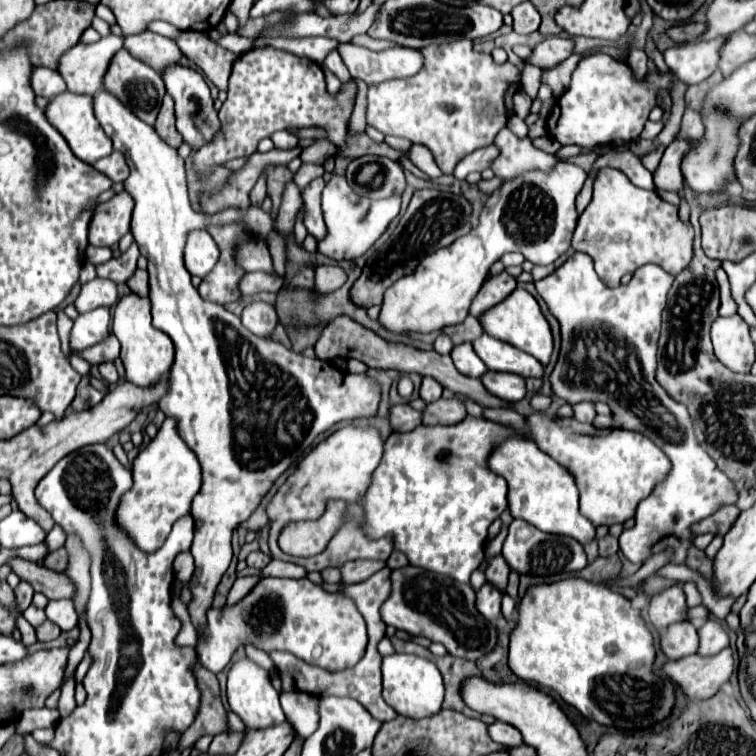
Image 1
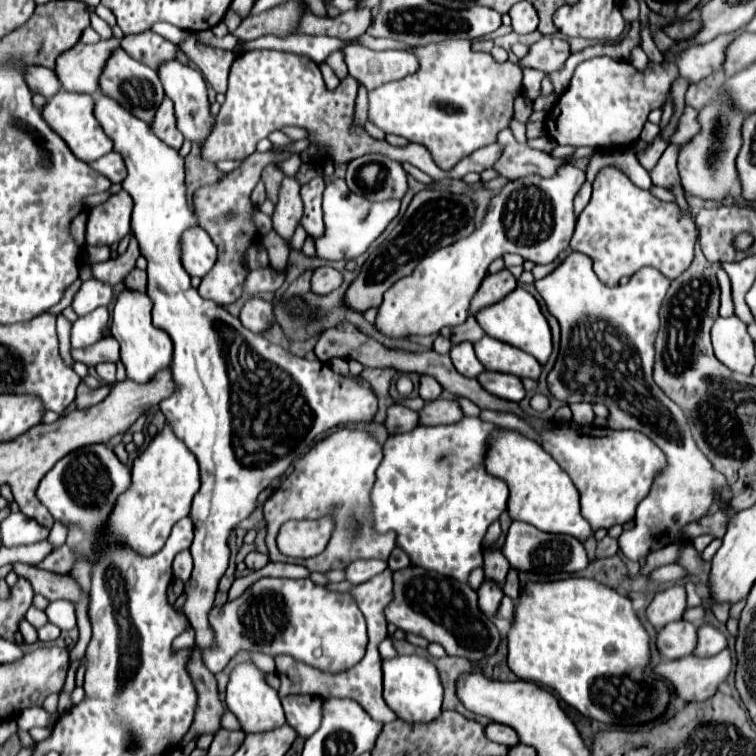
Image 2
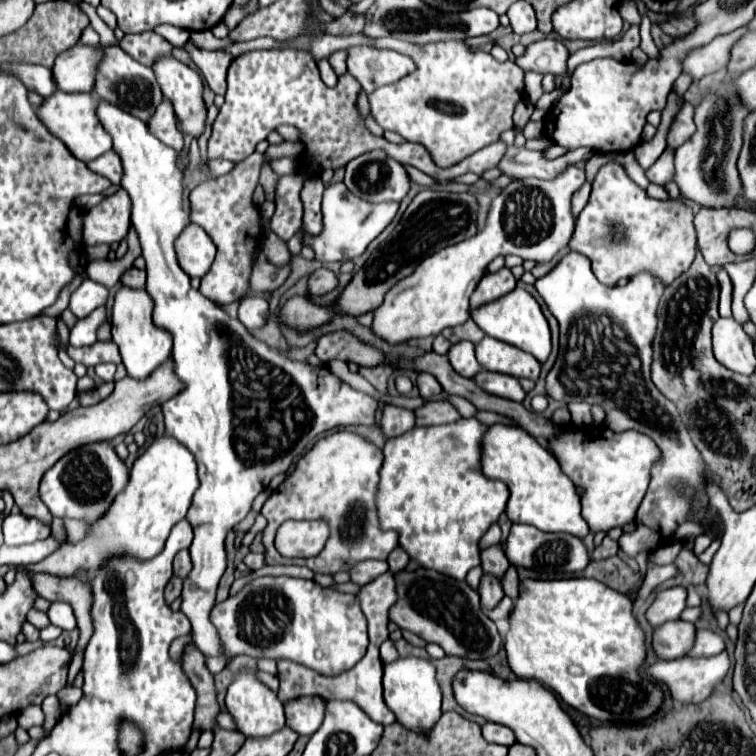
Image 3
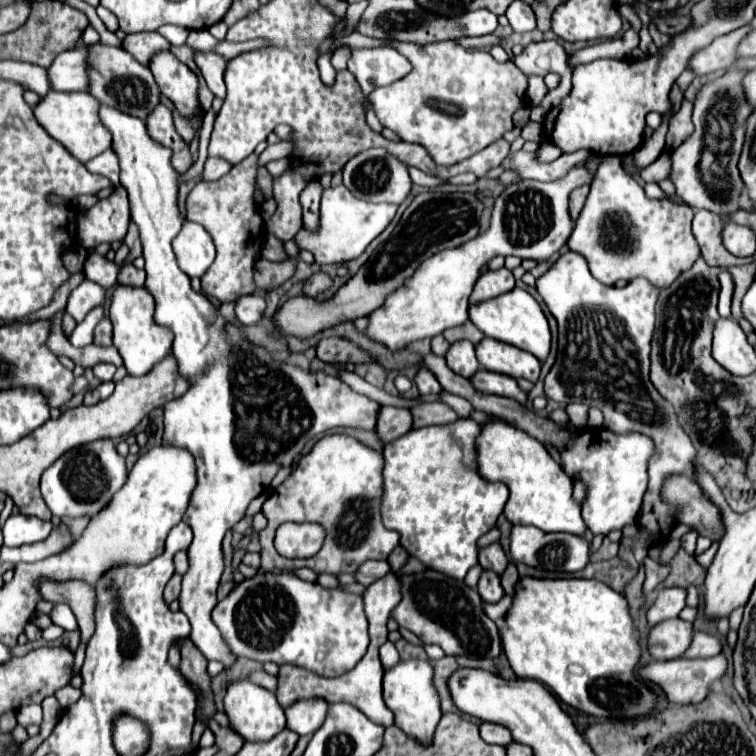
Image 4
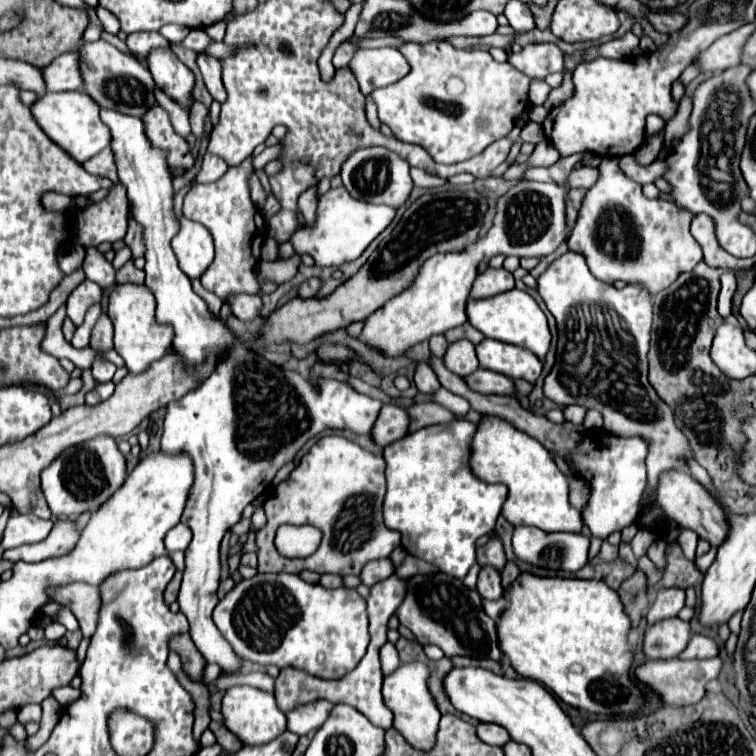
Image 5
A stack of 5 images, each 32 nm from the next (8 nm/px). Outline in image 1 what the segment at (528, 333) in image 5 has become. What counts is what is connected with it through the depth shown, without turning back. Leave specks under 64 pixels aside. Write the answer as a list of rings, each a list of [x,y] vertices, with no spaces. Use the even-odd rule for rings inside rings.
[[[516,288],[504,302],[500,302],[494,308],[490,308],[488,312],[484,312],[484,316],[480,318],[482,322],[482,328],[502,340],[502,342],[510,342],[512,346],[524,350],[526,354],[532,354],[536,360],[540,360],[544,366],[550,362],[550,356],[552,356],[552,350],[554,350],[554,342],[552,342],[552,332],[550,332],[550,324],[548,320],[544,318],[536,298],[524,290],[524,288]]]

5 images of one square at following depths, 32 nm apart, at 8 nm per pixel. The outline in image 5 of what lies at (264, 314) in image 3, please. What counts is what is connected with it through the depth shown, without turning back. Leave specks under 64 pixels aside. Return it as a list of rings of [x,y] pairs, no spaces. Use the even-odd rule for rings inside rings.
[[[240,294],[240,296],[232,296],[232,300],[228,302],[232,306],[232,312],[236,318],[250,322],[254,318],[260,316],[262,310],[262,298],[258,294]]]

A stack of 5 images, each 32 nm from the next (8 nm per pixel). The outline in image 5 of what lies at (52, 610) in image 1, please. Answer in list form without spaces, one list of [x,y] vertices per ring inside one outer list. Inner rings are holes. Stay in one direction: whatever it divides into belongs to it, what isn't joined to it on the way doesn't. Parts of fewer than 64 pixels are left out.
[[[60,606],[60,610],[56,612],[56,618],[54,618],[54,622],[58,622],[58,624],[62,624],[66,630],[78,630],[78,622],[74,620],[74,614],[70,612],[70,608],[68,606]]]

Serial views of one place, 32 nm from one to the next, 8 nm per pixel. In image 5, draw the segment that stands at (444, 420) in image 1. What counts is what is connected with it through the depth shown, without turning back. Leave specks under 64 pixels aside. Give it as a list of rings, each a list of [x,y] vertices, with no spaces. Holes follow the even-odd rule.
[[[436,402],[412,404],[412,406],[408,408],[408,414],[410,414],[410,432],[412,432],[412,430],[416,432],[416,430],[420,430],[420,428],[424,428],[424,426],[448,424],[448,422],[456,420],[456,416],[454,416],[448,408],[444,408],[444,406],[436,404]]]

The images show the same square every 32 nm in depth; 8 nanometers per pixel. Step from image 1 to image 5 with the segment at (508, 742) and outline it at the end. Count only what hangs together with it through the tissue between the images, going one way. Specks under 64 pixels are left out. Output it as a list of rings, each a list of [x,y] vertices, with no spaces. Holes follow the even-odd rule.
[[[478,724],[478,734],[480,740],[484,740],[486,744],[494,744],[494,746],[504,746],[506,742],[510,742],[510,734],[506,732],[506,728],[498,726],[498,724]]]

